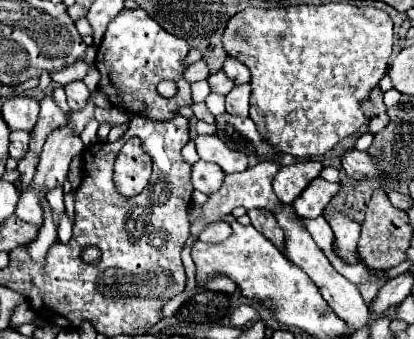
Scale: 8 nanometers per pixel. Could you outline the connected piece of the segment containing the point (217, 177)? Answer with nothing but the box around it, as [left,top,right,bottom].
[192,159,226,195]

